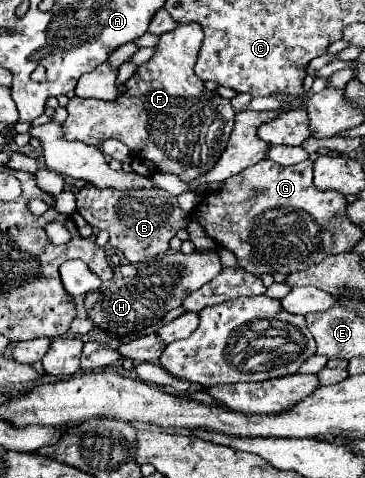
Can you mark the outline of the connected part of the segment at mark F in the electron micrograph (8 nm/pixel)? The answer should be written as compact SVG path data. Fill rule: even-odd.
M199 24L177 26L173 32L163 34L155 56L137 68L137 74L127 80L127 92L115 102L85 106L85 100L71 98L67 106L69 116L63 124L67 138L95 148L109 138L121 140L135 156L153 162L161 172L175 174L185 182L209 172L231 136L235 110L229 100L207 92L205 84L193 72L201 38L203 30ZM189 98L197 98L197 104L183 104Z

